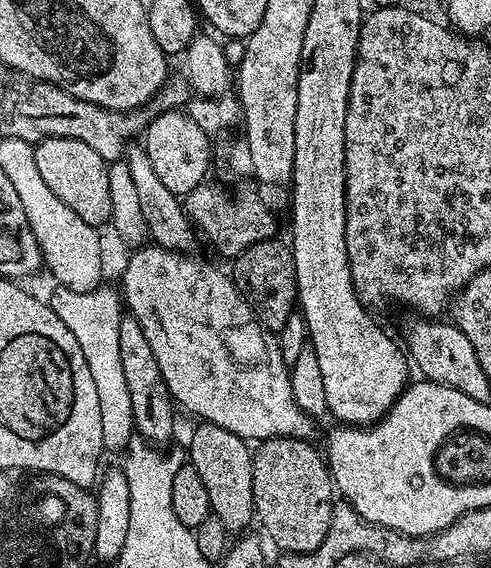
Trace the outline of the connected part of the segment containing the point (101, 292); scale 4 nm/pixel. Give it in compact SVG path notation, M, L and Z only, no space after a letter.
M59 284L53 288L48 296L50 308L79 342L88 369L91 370L92 381L95 382L100 404L102 446L109 454L121 454L128 448L136 431L131 394L125 384L120 358L120 321L124 314L121 296L116 289L114 291L107 285L101 285L91 292L76 292Z

